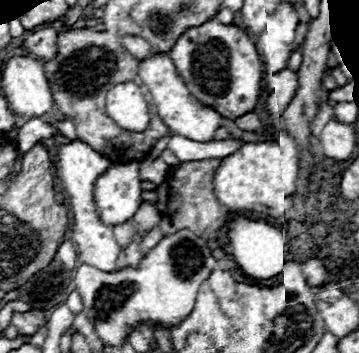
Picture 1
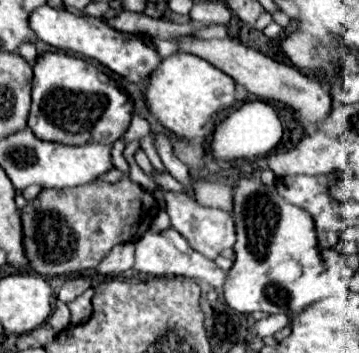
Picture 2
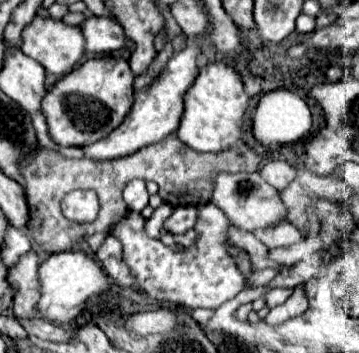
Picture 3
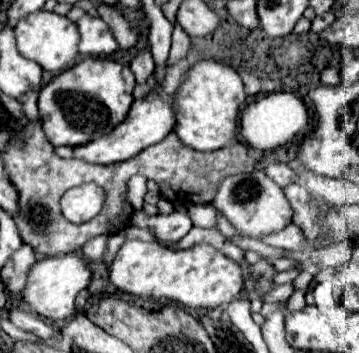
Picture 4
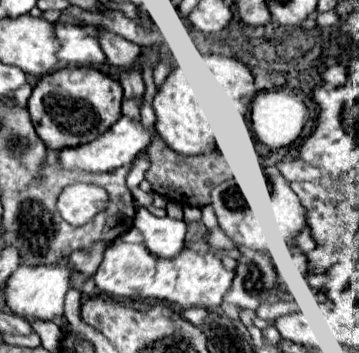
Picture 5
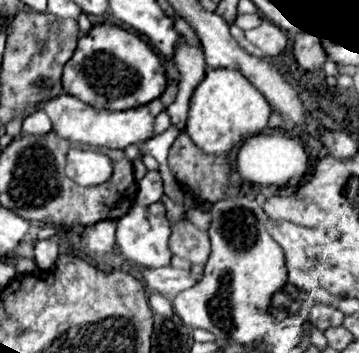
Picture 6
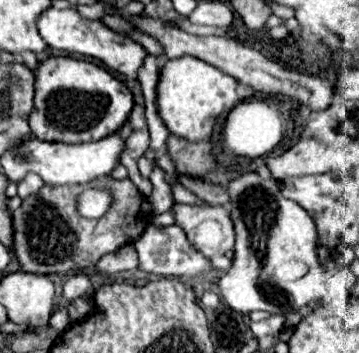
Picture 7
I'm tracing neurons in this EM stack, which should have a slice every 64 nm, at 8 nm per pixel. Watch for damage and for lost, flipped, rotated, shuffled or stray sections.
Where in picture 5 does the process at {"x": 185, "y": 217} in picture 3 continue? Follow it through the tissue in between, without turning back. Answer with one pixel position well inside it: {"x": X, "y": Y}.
{"x": 166, "y": 237}

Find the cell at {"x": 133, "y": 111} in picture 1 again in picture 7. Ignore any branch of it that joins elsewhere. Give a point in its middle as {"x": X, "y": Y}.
{"x": 94, "y": 203}

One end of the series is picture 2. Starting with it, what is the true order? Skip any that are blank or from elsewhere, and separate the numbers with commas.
2, 7, 6, 1, 5, 4, 3

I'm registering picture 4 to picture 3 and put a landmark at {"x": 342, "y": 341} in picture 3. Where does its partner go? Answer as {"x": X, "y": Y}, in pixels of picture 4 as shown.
{"x": 342, "y": 341}

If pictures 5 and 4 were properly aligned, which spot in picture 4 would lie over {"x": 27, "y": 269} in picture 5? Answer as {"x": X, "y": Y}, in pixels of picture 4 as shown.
{"x": 34, "y": 266}

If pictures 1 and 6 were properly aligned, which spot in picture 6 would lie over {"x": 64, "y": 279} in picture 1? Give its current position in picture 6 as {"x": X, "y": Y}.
{"x": 173, "y": 326}

